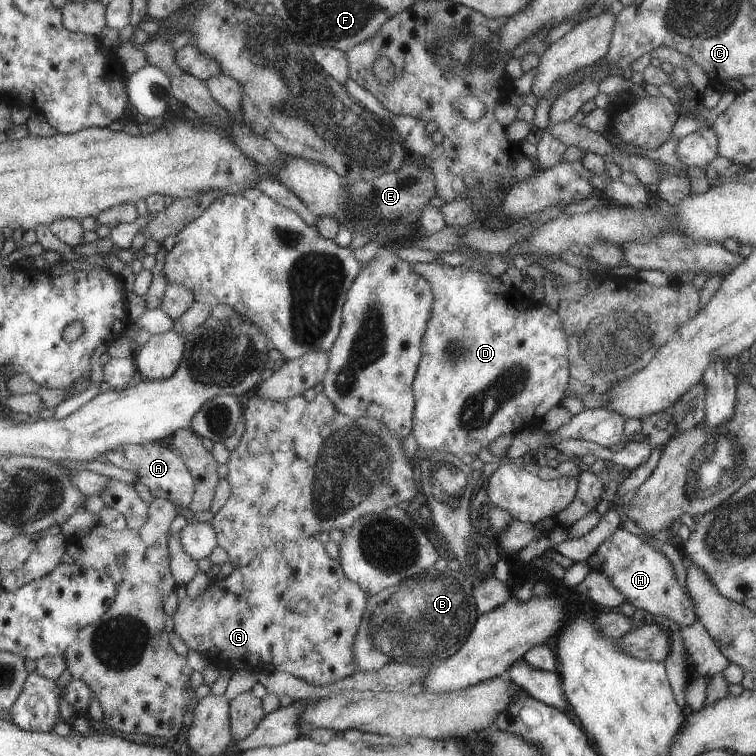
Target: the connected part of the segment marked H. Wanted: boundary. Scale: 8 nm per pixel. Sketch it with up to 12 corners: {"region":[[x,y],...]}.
{"region":[[617,527],[595,548],[635,608],[692,625],[696,611],[665,555]]}

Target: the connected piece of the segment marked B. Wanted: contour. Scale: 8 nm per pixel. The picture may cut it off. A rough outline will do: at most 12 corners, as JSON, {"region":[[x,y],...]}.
{"region":[[456,559],[368,596],[357,670],[438,664],[481,611]]}

